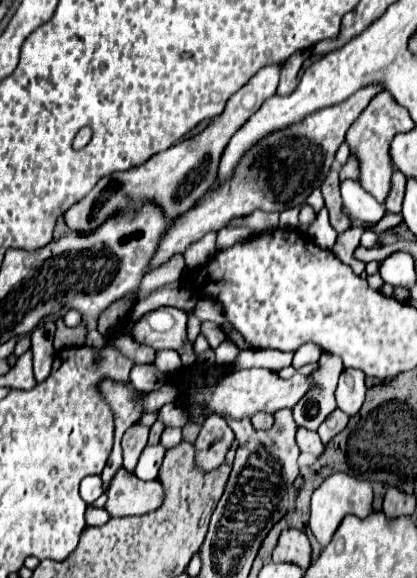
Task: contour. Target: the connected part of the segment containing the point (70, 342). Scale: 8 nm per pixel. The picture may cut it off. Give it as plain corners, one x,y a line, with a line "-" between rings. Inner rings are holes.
61,320
57,322
57,334
55,334
55,350
61,348
69,348
69,346
81,346
85,344
85,336
87,336
87,328
85,322
81,322
75,328
67,328

